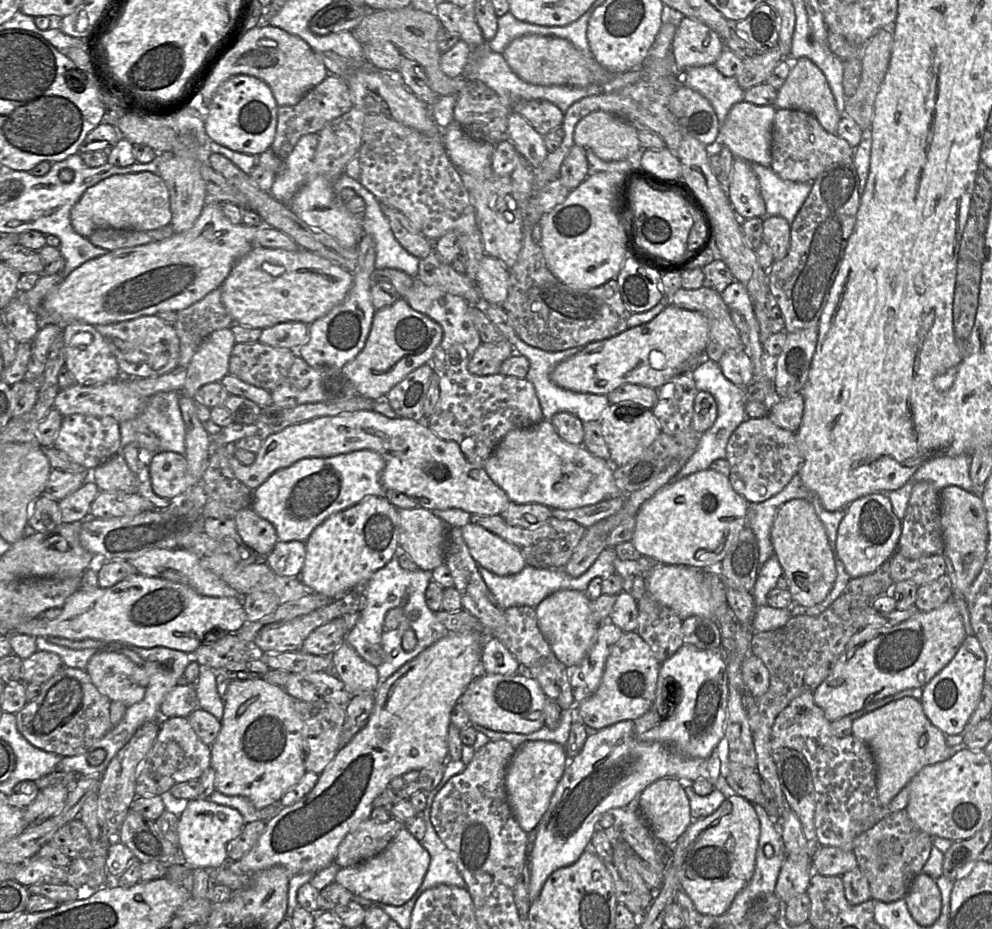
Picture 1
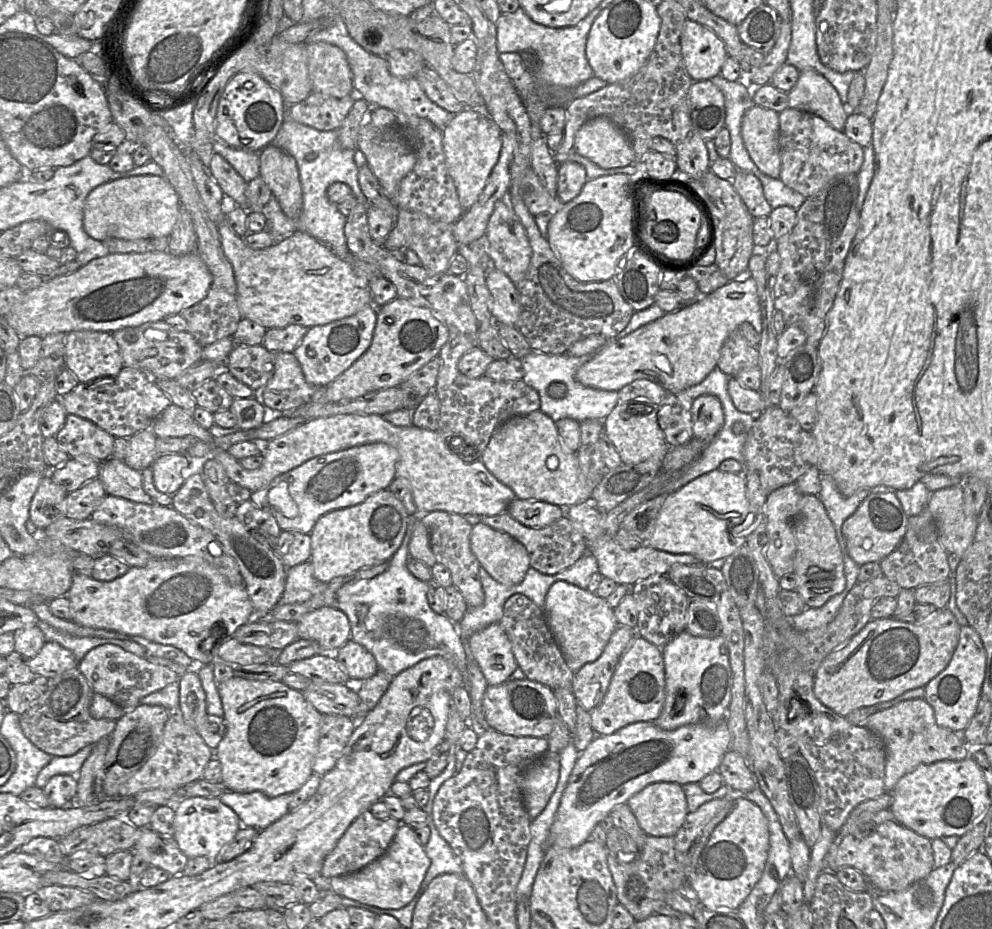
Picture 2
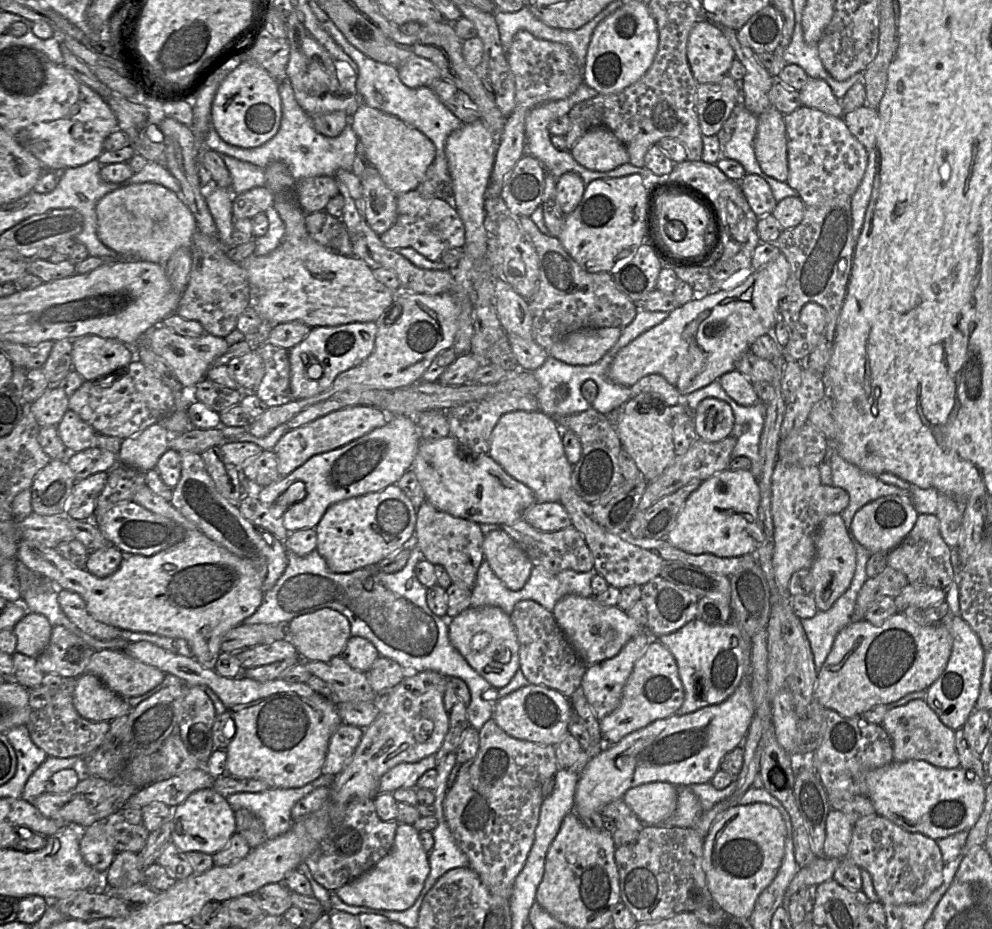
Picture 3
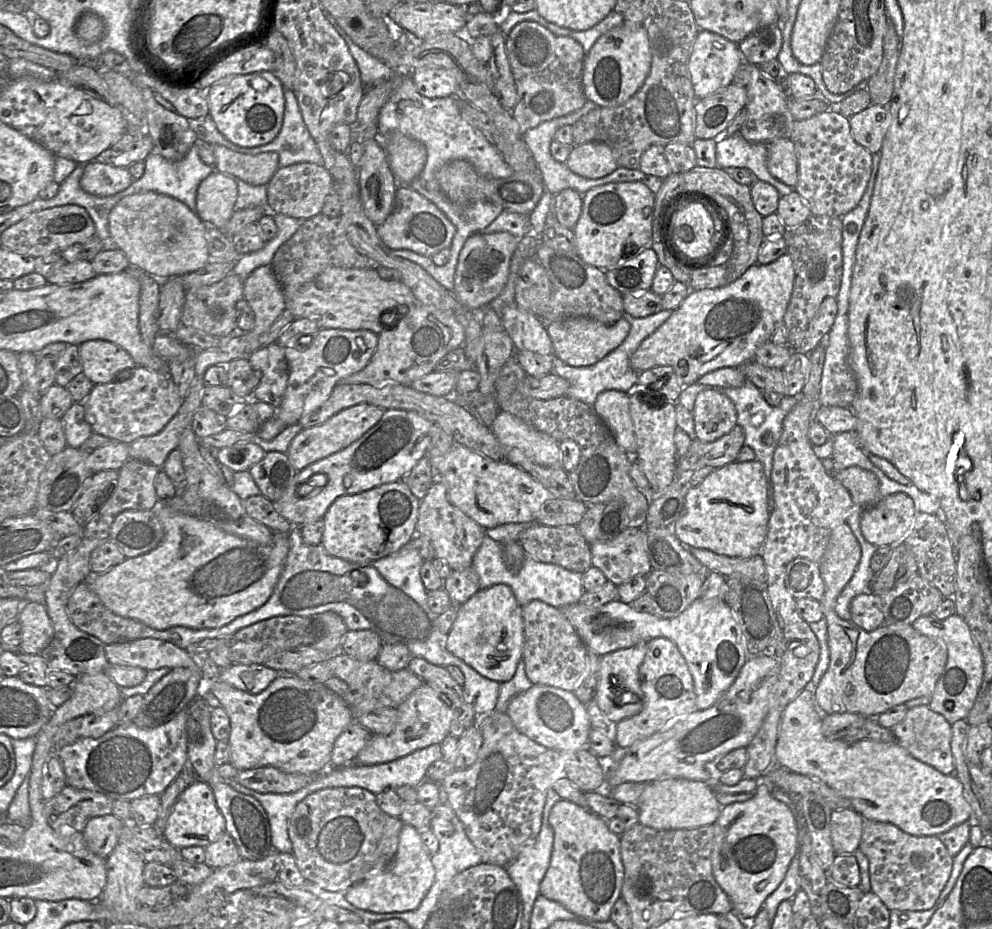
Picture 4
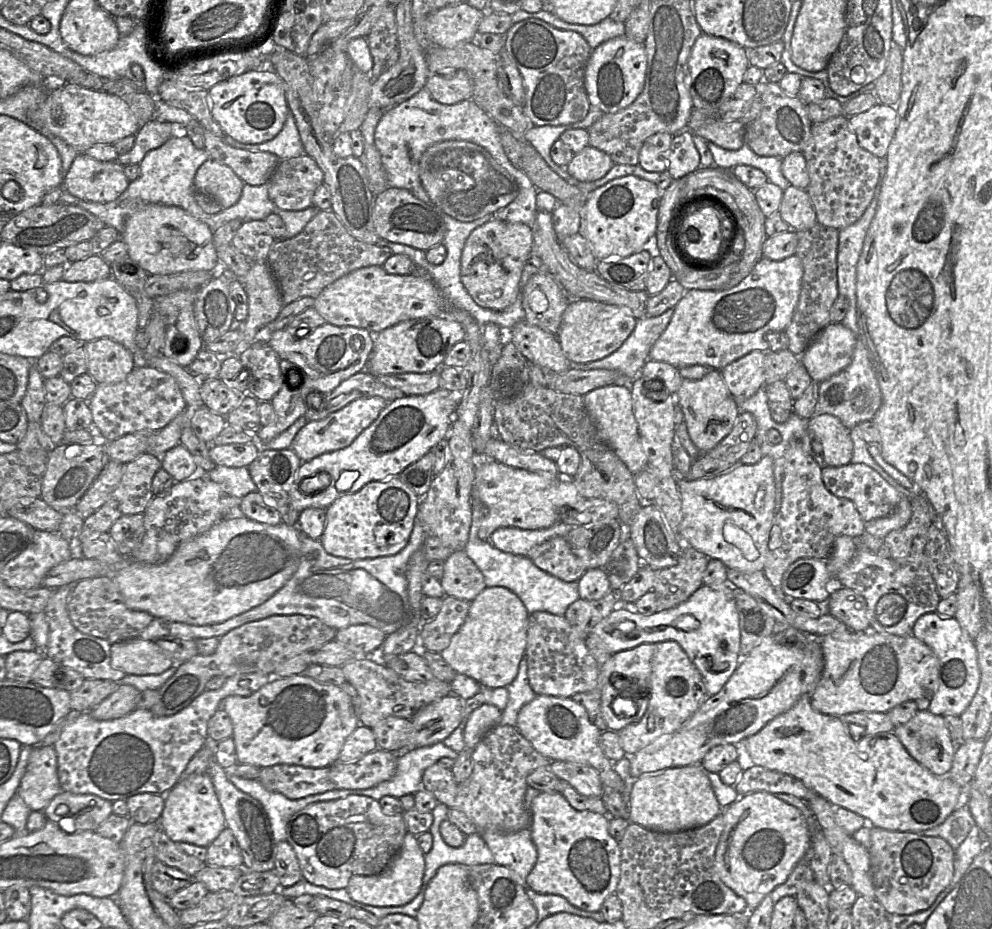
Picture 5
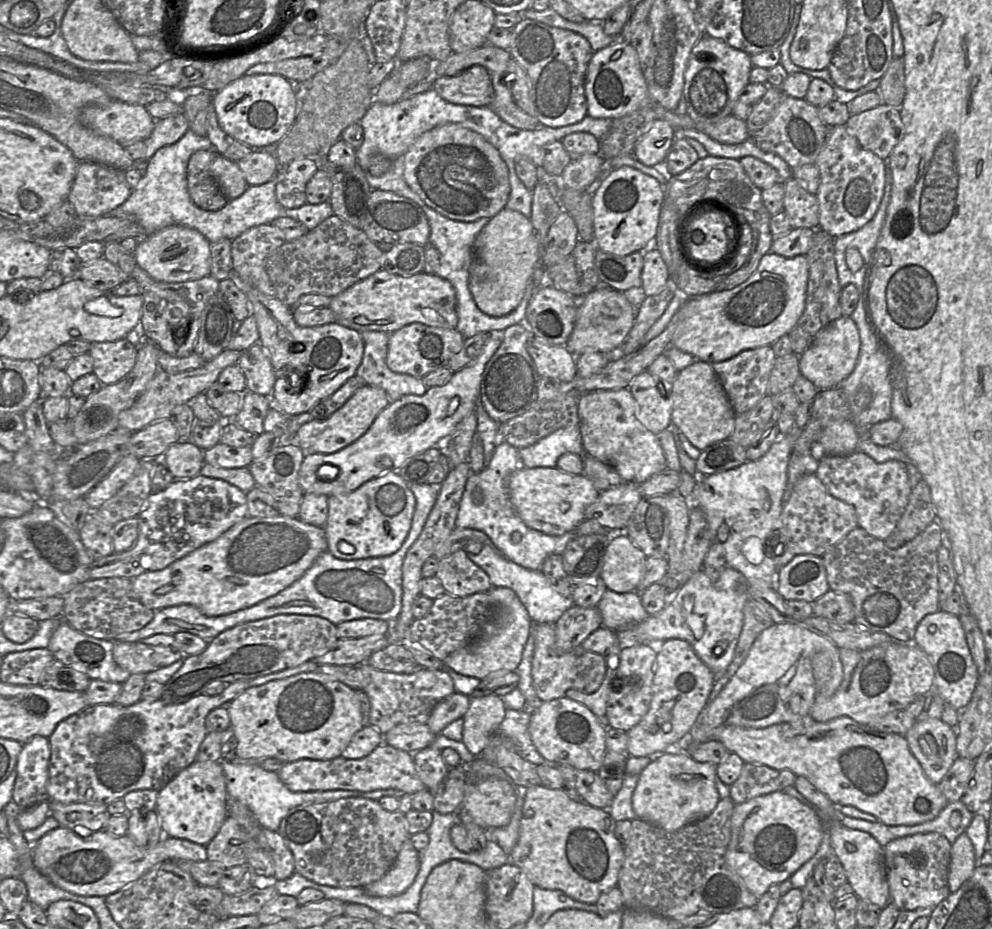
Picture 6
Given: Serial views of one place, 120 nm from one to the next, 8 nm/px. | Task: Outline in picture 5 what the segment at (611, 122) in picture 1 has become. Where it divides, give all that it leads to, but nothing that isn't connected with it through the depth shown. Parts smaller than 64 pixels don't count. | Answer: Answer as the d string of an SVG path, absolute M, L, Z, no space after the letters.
M588 145L573 155L567 165L567 172L578 181L591 182L604 177L613 165L608 154Z

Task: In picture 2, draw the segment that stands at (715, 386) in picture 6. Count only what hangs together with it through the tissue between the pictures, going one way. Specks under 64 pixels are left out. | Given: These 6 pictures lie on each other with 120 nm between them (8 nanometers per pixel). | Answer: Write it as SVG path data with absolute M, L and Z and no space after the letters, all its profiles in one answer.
M705 394L691 404L693 436L701 440L712 439L724 424L722 405L716 396Z

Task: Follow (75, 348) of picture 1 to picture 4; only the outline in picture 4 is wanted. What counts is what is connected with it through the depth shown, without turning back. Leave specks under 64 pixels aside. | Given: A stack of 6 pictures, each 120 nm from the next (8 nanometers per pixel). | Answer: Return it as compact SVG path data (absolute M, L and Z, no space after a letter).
M89 340L79 345L83 373L96 384L117 381L117 374L134 369L136 363L119 345L106 340Z

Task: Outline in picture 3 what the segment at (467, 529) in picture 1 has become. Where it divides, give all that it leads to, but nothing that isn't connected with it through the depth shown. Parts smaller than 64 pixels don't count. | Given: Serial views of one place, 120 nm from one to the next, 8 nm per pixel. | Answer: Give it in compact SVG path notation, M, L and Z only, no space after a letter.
M493 530L486 534L482 552L492 571L507 588L517 591L525 585L533 564L505 531Z

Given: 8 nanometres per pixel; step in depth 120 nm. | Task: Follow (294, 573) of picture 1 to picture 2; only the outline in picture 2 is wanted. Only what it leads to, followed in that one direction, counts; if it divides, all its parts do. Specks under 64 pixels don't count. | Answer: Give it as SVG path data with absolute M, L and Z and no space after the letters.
M282 531L275 540L275 552L288 569L292 566L304 563L311 557L311 542L309 534L296 531Z

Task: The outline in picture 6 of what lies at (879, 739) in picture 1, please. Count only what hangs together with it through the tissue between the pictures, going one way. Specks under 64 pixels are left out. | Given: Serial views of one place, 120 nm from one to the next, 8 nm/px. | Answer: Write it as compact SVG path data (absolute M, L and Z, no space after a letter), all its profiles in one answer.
M925 715L919 718L904 736L911 753L919 762L927 778L938 785L958 757L956 729L950 727L941 718L930 718Z

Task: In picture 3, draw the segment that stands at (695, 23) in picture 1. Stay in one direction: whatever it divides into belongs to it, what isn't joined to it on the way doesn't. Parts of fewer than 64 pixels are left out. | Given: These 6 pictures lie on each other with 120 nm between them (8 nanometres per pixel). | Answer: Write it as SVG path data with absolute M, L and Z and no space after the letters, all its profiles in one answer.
M698 20L687 43L687 59L699 85L720 81L728 75L735 52L719 25Z

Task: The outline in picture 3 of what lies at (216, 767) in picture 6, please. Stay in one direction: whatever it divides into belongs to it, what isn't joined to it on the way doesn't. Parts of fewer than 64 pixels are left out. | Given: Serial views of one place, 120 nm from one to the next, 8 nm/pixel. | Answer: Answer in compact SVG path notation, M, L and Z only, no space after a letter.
M212 788L197 790L174 808L170 841L184 853L198 851L213 855L222 850L235 833L234 812L226 797Z

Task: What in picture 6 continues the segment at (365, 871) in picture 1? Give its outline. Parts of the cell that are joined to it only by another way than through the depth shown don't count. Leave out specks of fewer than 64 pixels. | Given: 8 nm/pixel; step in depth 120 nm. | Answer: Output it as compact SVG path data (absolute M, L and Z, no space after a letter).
M409 839L403 844L389 871L381 879L366 885L364 890L374 897L397 896L412 885L419 868L419 852Z

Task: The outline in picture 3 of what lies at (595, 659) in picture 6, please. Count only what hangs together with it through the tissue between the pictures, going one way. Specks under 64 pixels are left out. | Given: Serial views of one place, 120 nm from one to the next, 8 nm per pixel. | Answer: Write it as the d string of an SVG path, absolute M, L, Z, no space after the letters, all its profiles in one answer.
M532 600L514 605L510 620L519 643L519 669L529 684L561 692L568 699L581 685L587 666L566 639L551 611Z

